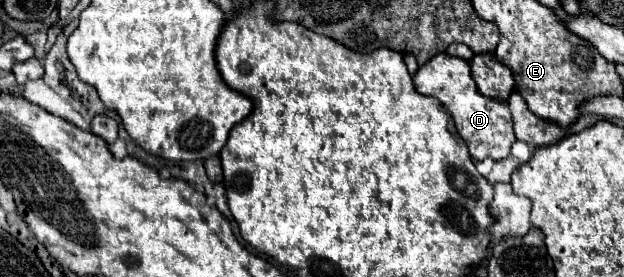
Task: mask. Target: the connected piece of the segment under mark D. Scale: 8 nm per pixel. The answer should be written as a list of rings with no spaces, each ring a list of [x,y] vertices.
[[[448,54],[434,56],[424,66],[418,68],[414,74],[414,86],[420,94],[432,96],[440,100],[450,116],[456,122],[458,134],[468,144],[468,152],[474,162],[492,158],[492,160],[504,160],[510,154],[512,144],[516,142],[514,130],[512,130],[512,114],[508,110],[508,104],[502,100],[486,98],[478,92],[472,76],[470,76],[470,64],[462,58],[454,58]]]

